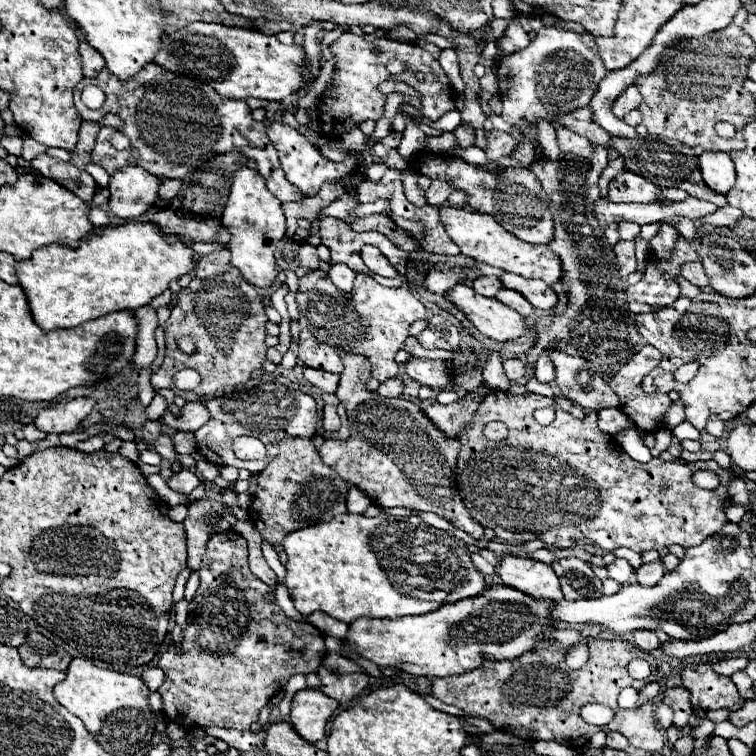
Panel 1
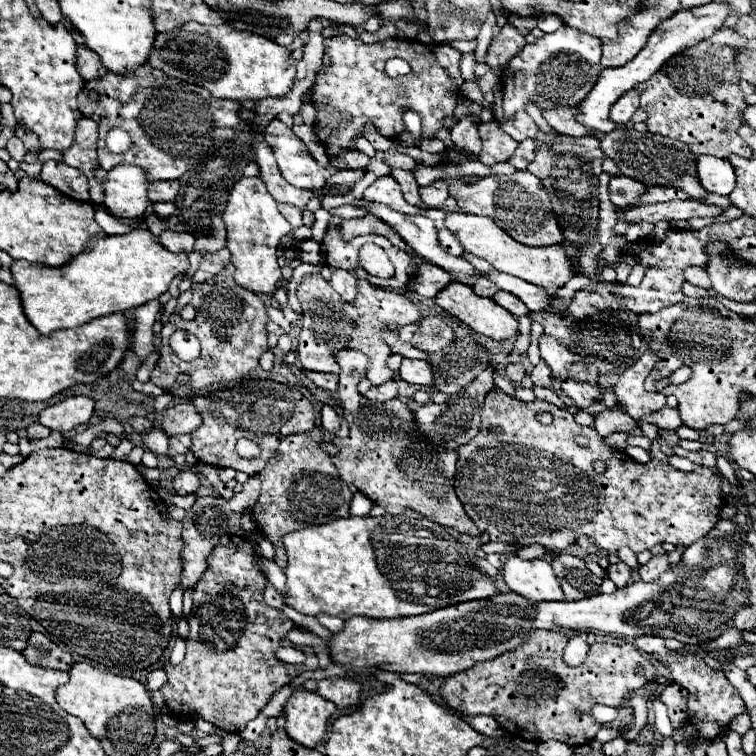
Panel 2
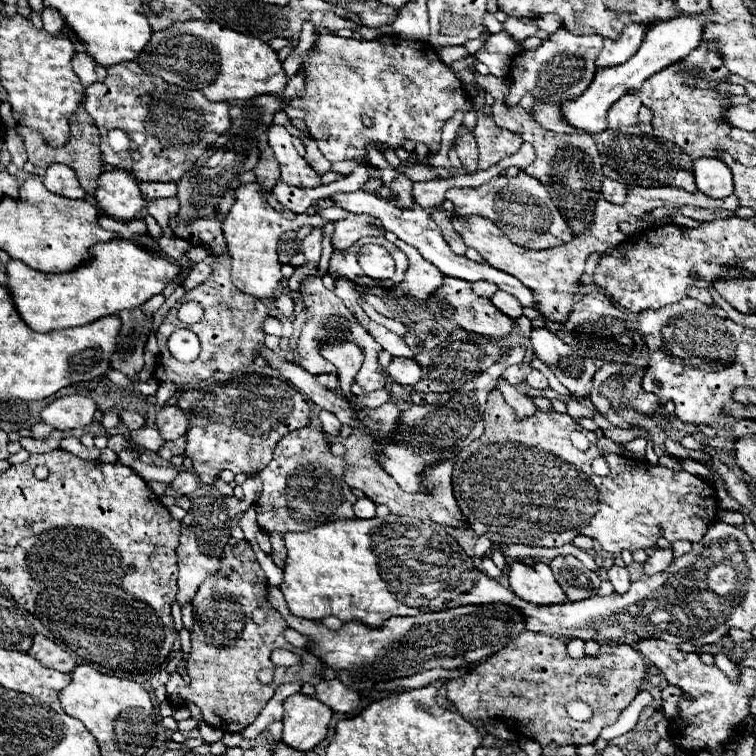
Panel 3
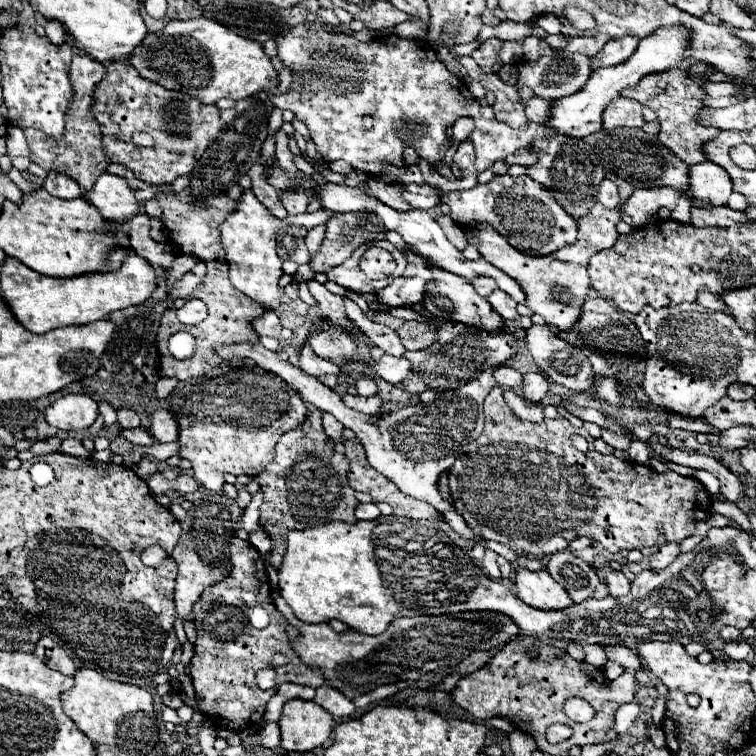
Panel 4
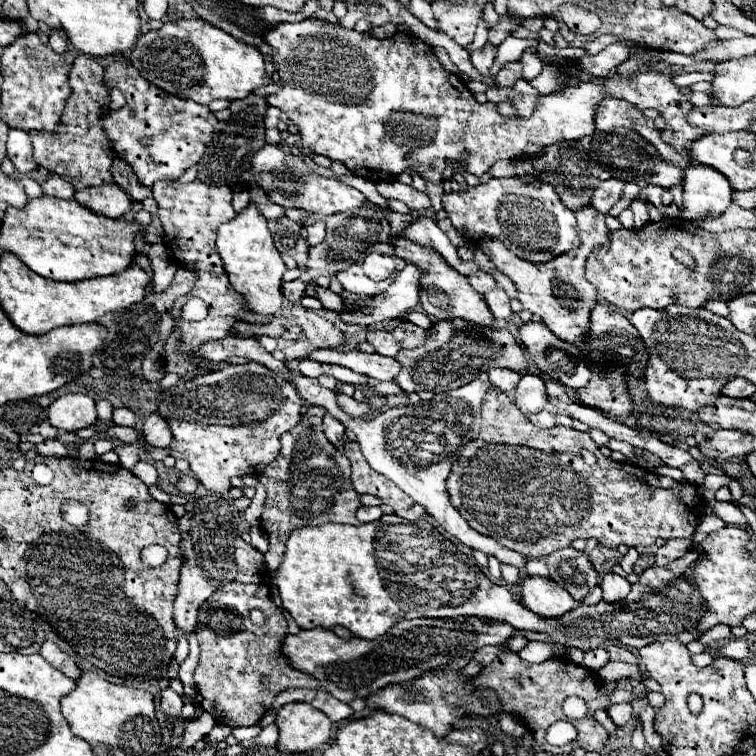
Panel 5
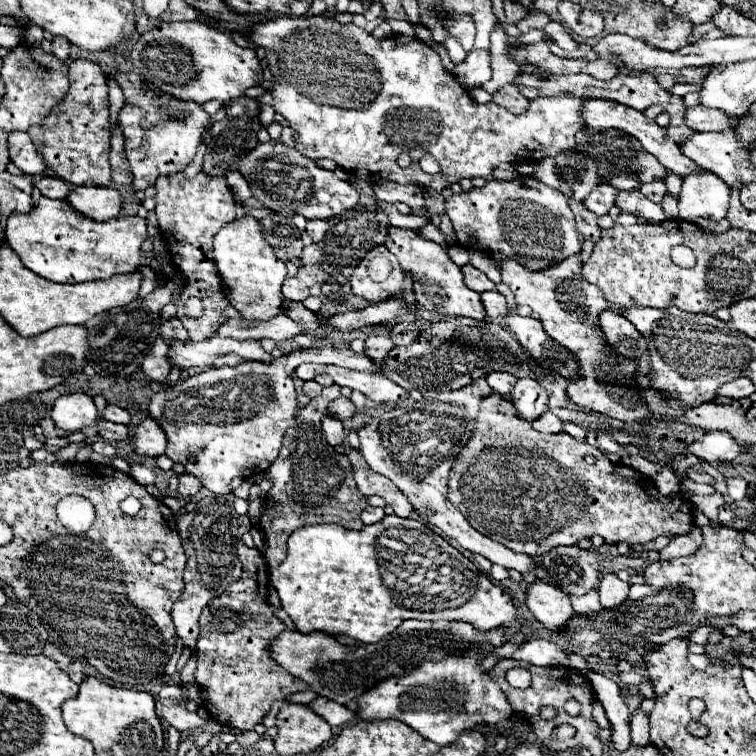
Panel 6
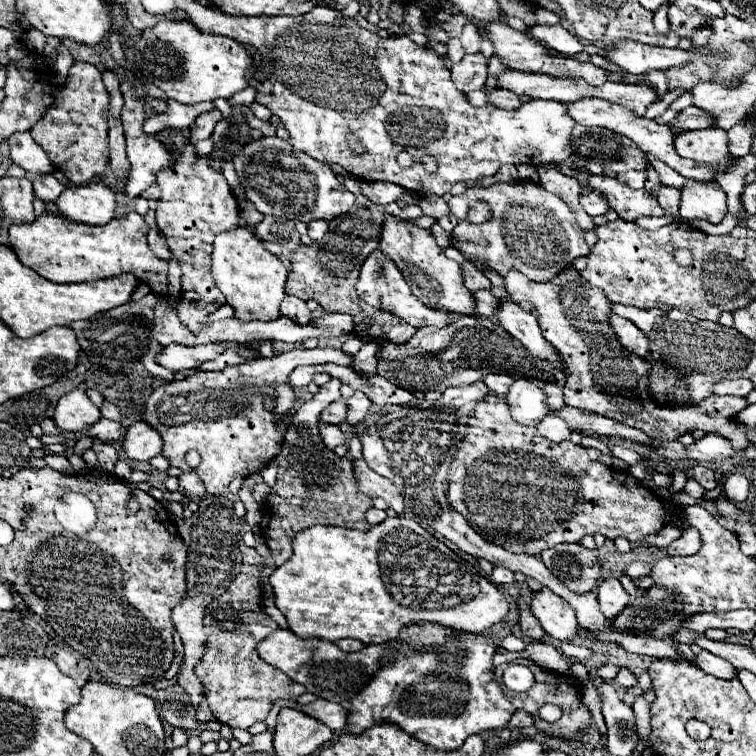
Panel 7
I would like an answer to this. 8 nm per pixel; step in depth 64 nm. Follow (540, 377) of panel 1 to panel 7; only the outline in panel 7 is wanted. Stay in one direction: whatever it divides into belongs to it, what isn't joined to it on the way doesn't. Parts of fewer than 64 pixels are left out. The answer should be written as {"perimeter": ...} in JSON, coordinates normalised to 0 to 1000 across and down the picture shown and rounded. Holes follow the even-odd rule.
{"perimeter":[[[680,503],[669,521],[669,534],[675,537],[677,553],[693,563],[712,563],[728,545],[720,516],[698,503]]]}

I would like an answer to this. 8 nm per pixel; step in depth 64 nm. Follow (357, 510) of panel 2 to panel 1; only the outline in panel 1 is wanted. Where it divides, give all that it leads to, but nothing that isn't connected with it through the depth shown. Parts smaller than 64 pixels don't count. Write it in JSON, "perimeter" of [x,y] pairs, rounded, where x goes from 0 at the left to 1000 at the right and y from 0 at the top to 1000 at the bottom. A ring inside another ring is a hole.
{"perimeter":[[[463,646],[463,651],[460,651],[460,677],[466,677],[466,680],[479,680],[492,664],[481,656],[481,651],[476,651],[474,646]]]}

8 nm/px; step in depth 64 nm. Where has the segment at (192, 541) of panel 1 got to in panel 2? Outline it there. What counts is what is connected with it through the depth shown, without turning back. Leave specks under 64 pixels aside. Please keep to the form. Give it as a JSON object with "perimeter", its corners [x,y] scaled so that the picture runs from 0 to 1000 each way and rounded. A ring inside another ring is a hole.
{"perimeter":[[[331,630],[328,638],[323,638],[323,648],[317,653],[310,653],[310,659],[299,661],[294,656],[262,656],[257,669],[246,677],[241,693],[241,714],[243,714],[243,725],[241,725],[241,765],[238,765],[238,775],[243,780],[257,778],[262,772],[262,767],[267,765],[267,759],[275,754],[275,735],[283,728],[286,720],[291,720],[291,709],[296,709],[302,704],[302,683],[310,677],[331,677],[333,669],[341,664],[341,653],[344,653],[344,635],[341,630]]]}

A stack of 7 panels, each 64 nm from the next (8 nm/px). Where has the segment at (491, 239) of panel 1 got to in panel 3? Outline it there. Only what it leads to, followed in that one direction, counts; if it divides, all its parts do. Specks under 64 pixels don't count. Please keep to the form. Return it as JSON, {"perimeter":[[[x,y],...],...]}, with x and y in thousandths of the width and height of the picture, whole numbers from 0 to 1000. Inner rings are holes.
{"perimeter":[[[870,246],[870,249],[841,249],[831,254],[831,262],[825,270],[812,272],[807,267],[799,267],[796,262],[788,267],[786,278],[786,291],[783,299],[772,310],[765,310],[754,323],[735,325],[730,331],[693,331],[690,325],[677,323],[661,304],[653,299],[653,294],[646,294],[643,288],[624,286],[624,288],[598,288],[598,296],[603,307],[614,315],[616,325],[624,325],[635,333],[635,339],[653,354],[683,365],[696,381],[706,386],[706,407],[714,413],[717,421],[728,426],[749,426],[757,407],[759,407],[759,392],[767,389],[770,378],[770,362],[772,362],[772,349],[783,333],[796,333],[812,325],[817,325],[828,312],[820,307],[817,296],[825,294],[828,288],[852,288],[852,283],[873,275],[873,272],[921,272],[938,276],[959,276],[972,279],[976,275],[976,262],[968,257],[956,263],[942,263],[923,254],[907,254],[907,251],[894,251],[889,246]]]}

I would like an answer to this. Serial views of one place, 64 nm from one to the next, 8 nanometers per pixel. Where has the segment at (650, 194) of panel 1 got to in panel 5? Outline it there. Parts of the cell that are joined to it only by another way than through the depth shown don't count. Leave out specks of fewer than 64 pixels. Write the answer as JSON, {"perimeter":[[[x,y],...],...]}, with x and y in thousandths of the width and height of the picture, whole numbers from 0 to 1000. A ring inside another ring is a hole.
{"perimeter":[[[815,235],[794,241],[791,249],[786,251],[783,262],[780,262],[780,272],[788,275],[794,283],[804,284],[810,272],[820,265],[820,259],[825,254],[825,246],[828,246],[828,241],[815,238]]]}

